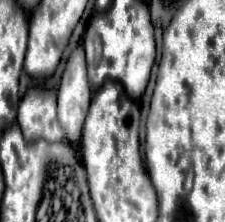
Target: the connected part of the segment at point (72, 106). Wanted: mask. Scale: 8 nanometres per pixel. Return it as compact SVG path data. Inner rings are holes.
M77 45L65 65L59 83L59 123L71 143L81 139L83 121L91 103L91 85L85 73L85 53Z

